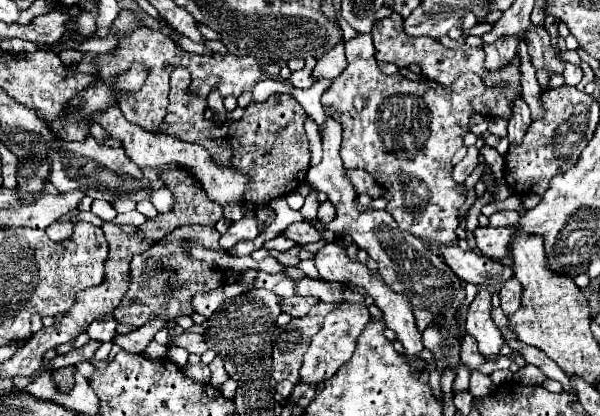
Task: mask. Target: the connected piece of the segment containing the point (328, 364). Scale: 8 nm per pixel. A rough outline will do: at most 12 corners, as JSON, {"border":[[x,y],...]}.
{"border":[[341,303],[313,335],[299,381],[329,379],[369,323],[365,305]]}

